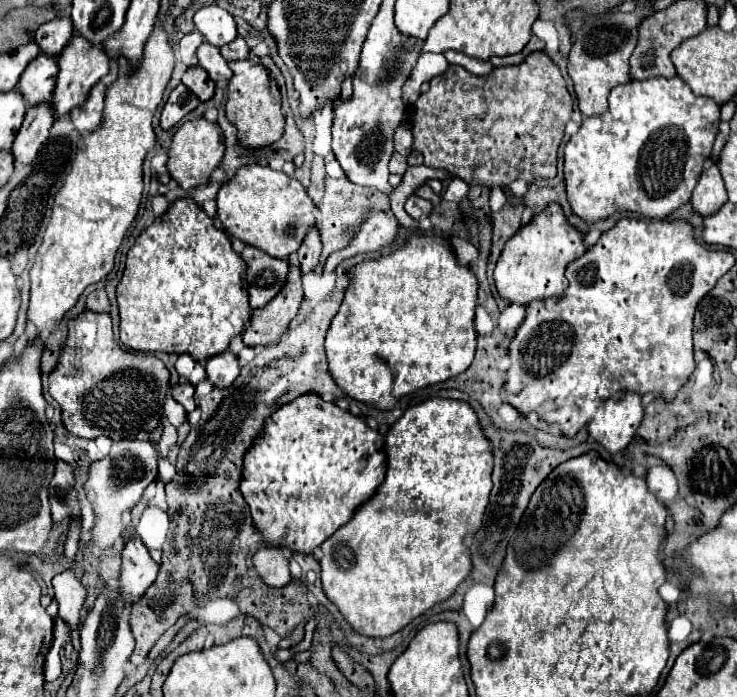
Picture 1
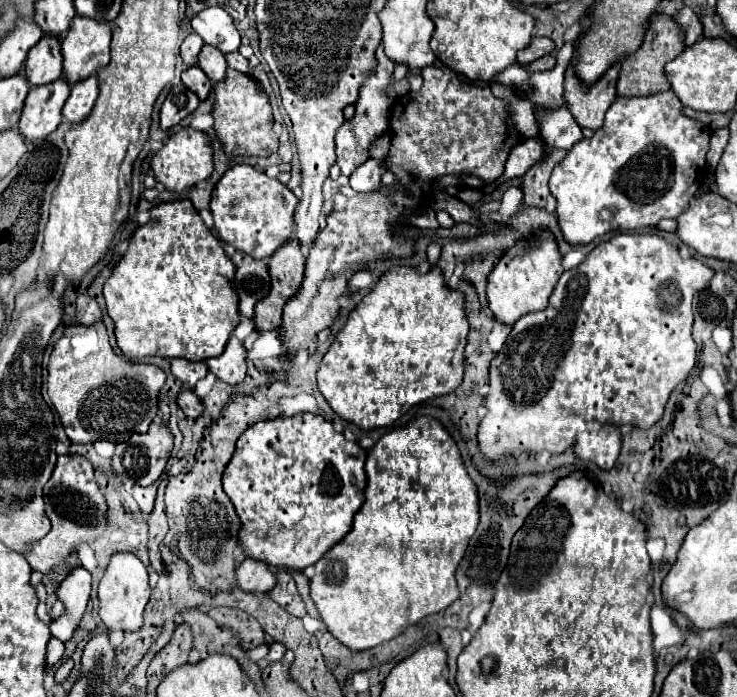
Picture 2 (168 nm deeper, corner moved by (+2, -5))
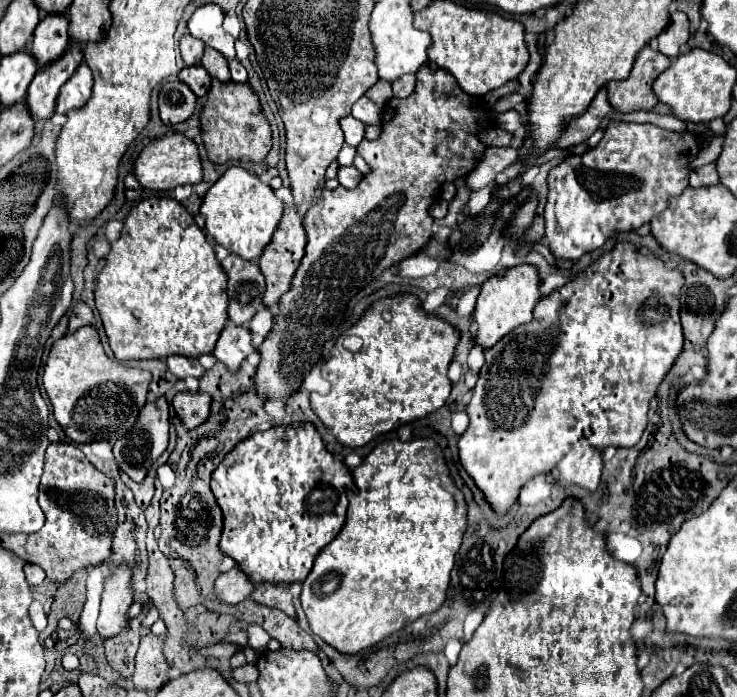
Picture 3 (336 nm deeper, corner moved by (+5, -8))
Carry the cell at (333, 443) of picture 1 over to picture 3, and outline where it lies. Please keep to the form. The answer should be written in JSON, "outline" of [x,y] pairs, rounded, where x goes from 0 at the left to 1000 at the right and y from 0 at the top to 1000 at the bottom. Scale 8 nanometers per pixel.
{"outline":[[[393,608],[350,620],[323,634],[320,643],[309,648],[301,666],[290,674],[288,706],[304,740],[299,792],[312,798],[345,838],[396,838],[415,832],[429,795],[464,760],[469,746],[472,709],[483,706],[483,697],[469,666],[459,663],[442,646],[434,623],[423,608]]]}

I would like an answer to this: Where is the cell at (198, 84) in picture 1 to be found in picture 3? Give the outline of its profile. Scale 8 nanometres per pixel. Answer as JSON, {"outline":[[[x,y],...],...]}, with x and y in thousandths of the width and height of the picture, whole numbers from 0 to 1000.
{"outline":[[[252,95],[247,98],[247,103],[242,106],[242,112],[247,118],[252,118],[266,138],[280,138],[280,132],[285,129],[285,106],[277,100],[277,95]]]}

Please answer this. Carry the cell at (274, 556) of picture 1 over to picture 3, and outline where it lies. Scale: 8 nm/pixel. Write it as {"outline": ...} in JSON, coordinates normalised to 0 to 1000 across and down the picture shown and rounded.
{"outline":[[[315,815],[304,824],[299,824],[290,835],[290,849],[299,864],[307,867],[323,867],[331,858],[336,858],[345,846],[345,838],[336,832],[336,826],[326,815]]]}

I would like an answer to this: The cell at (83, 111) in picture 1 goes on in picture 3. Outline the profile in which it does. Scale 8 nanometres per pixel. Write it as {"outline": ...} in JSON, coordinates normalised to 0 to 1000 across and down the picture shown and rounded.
{"outline":[[[111,89],[103,98],[103,106],[98,106],[98,112],[92,115],[92,123],[81,129],[81,141],[76,143],[76,161],[90,164],[92,158],[114,152],[122,135],[125,135],[125,103],[119,100],[119,92]]]}

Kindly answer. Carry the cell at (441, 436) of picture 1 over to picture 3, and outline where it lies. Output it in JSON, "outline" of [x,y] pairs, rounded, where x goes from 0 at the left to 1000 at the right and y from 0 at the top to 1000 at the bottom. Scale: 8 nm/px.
{"outline":[[[526,631],[513,637],[494,660],[486,671],[478,674],[478,686],[480,694],[486,697],[486,709],[483,709],[483,723],[472,726],[472,737],[469,737],[469,749],[461,760],[461,766],[453,772],[450,780],[445,780],[440,789],[434,789],[434,795],[426,801],[426,815],[418,824],[418,829],[410,838],[410,872],[415,878],[415,887],[421,892],[421,901],[429,912],[434,912],[442,924],[453,927],[456,933],[461,933],[464,938],[483,938],[499,927],[507,927],[510,921],[526,915],[529,910],[540,907],[543,901],[548,901],[551,895],[559,895],[564,887],[575,884],[575,881],[586,881],[592,878],[602,858],[605,858],[605,846],[608,846],[608,835],[611,835],[611,818],[616,812],[616,798],[627,780],[627,769],[632,760],[632,720],[627,706],[616,697],[600,646],[597,640],[586,631],[556,631],[556,634],[543,634],[543,631]]]}

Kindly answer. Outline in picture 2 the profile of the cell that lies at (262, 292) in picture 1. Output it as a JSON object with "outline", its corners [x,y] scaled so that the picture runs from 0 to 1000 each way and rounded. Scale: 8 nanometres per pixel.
{"outline":[[[322,360],[313,374],[322,383],[319,415],[324,423],[324,446],[343,455],[343,440],[368,418],[368,395],[362,374],[349,374],[330,360]]]}

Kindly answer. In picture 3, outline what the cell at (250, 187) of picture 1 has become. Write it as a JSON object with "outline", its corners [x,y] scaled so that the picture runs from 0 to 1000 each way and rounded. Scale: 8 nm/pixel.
{"outline":[[[328,238],[309,241],[280,275],[271,296],[271,307],[280,313],[282,336],[309,362],[323,364],[331,373],[347,373],[355,364],[383,313],[383,301],[385,290],[374,284],[372,273]]]}

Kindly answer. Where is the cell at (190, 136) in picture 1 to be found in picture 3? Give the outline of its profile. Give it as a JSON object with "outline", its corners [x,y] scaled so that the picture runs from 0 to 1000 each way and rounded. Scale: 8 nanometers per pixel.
{"outline":[[[250,192],[220,195],[193,212],[187,227],[182,230],[182,253],[193,270],[212,275],[233,273],[247,264],[269,264],[274,261],[274,235],[269,224],[269,209]]]}

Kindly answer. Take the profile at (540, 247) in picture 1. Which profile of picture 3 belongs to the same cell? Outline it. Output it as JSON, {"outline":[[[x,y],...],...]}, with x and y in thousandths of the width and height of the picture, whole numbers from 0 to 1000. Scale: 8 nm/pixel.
{"outline":[[[719,379],[689,385],[687,390],[665,396],[654,407],[651,425],[646,430],[646,442],[640,448],[643,462],[649,468],[649,473],[646,473],[643,485],[640,485],[643,494],[649,494],[654,499],[668,499],[689,476],[695,476],[706,465],[719,462],[722,459],[722,445],[725,445],[725,439],[727,439],[727,433],[733,428],[735,428],[735,422],[733,422],[730,387],[725,382],[719,382]]]}

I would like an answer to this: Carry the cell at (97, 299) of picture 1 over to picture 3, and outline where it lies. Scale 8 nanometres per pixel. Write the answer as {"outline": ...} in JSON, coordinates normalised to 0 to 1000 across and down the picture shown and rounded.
{"outline":[[[103,433],[98,439],[98,453],[92,465],[92,476],[103,476],[109,468],[119,468],[125,462],[125,445],[114,433]]]}

